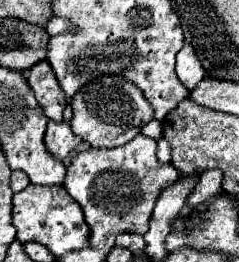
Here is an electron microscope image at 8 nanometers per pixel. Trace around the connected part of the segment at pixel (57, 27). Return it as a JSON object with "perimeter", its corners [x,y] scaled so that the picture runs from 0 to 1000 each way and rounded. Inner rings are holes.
{"perimeter":[[[213,69],[188,115],[197,115],[213,137],[222,137],[222,130],[264,130],[264,122],[322,122],[314,92],[297,92],[289,76],[264,76],[264,69]]]}

